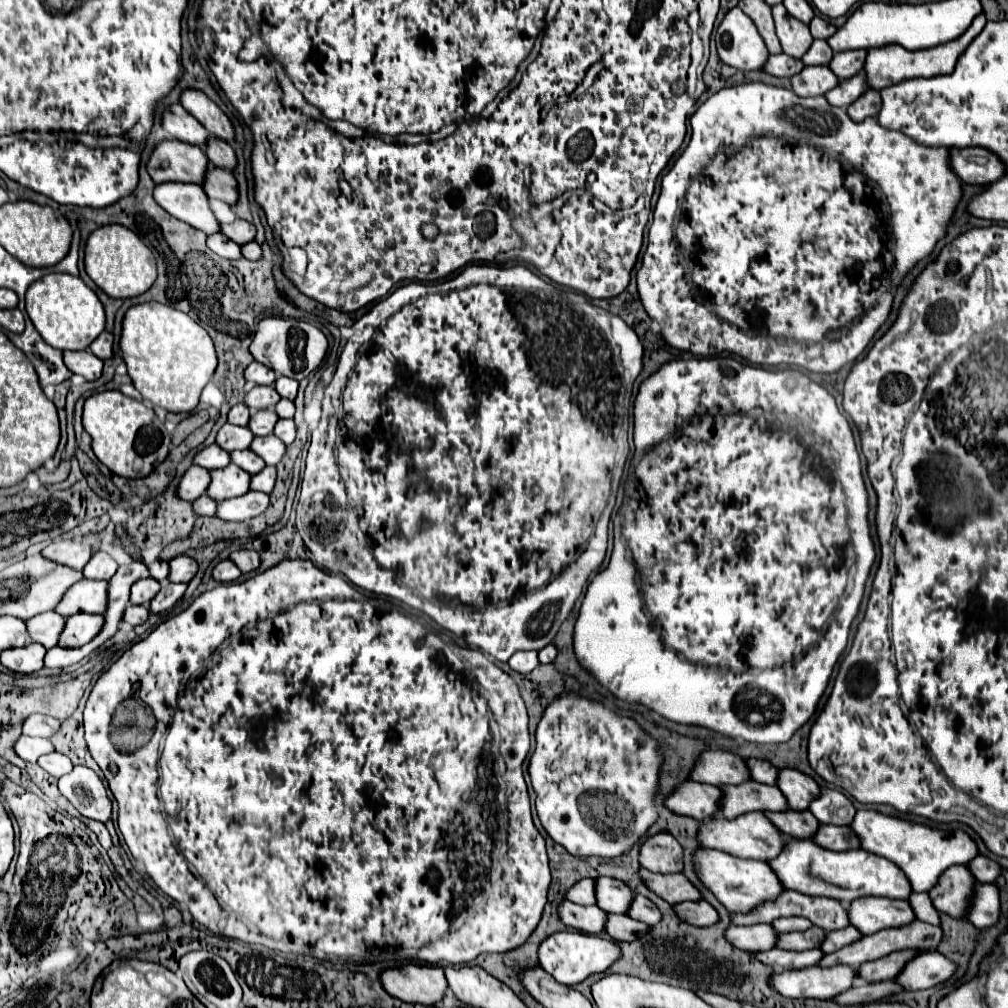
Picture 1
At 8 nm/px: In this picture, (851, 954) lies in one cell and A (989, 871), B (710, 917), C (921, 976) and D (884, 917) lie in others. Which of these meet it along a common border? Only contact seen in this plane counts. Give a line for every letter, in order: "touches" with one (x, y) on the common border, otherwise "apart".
A: apart
B: apart
C: touches (926, 948)
D: touches (889, 927)

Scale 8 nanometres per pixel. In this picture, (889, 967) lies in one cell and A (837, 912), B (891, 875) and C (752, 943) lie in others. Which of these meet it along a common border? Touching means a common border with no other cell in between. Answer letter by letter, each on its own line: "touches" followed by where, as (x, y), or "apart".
A: apart
B: apart
C: apart

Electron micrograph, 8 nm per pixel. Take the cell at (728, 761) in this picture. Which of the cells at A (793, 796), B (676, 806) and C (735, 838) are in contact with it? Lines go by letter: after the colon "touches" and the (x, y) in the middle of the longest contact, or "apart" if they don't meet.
A: apart
B: touches (703, 782)
C: apart

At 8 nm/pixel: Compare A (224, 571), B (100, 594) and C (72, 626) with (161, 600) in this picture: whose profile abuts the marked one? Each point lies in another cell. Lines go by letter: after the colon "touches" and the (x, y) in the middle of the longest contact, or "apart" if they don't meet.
A: apart
B: apart
C: apart

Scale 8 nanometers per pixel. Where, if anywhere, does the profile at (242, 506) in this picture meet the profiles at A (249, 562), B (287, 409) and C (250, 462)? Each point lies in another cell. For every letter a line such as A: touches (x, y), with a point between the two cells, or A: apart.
A: apart
B: apart
C: apart

